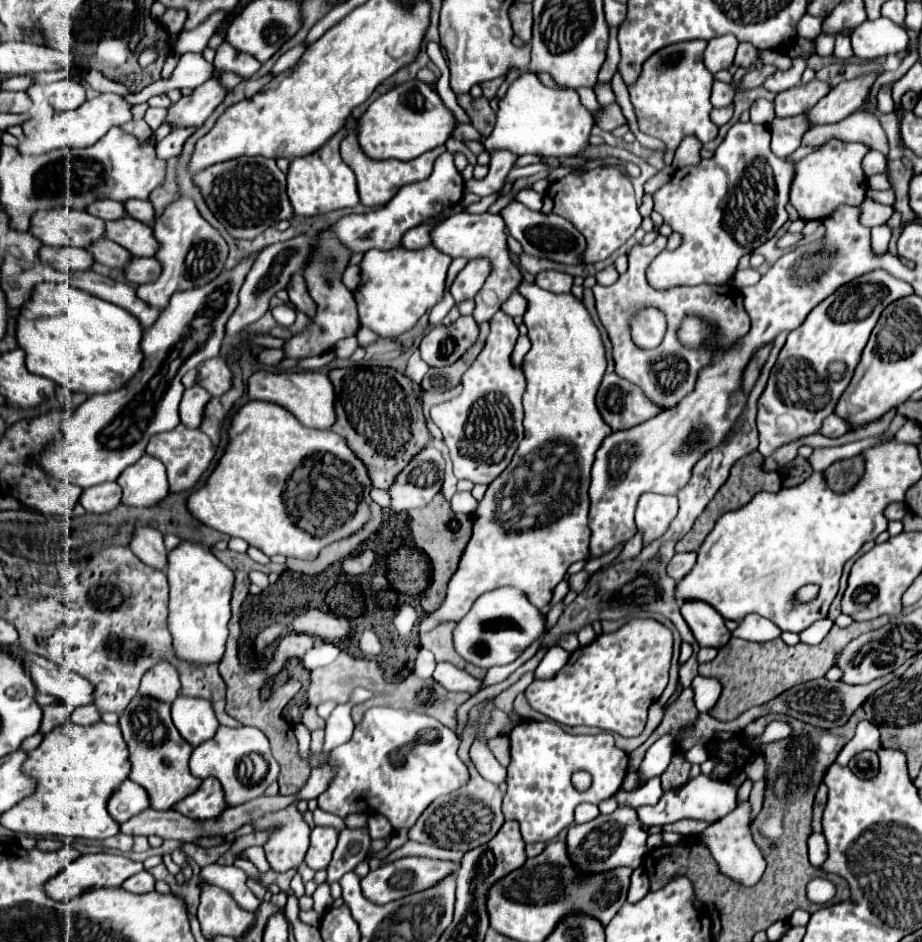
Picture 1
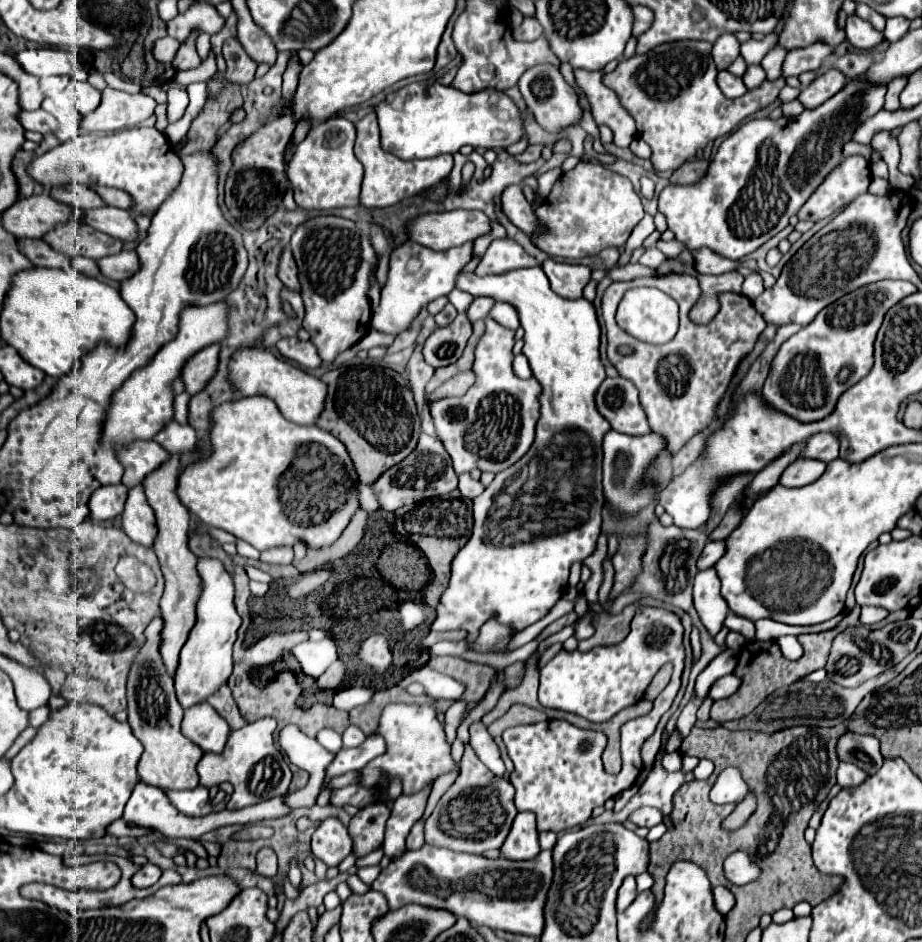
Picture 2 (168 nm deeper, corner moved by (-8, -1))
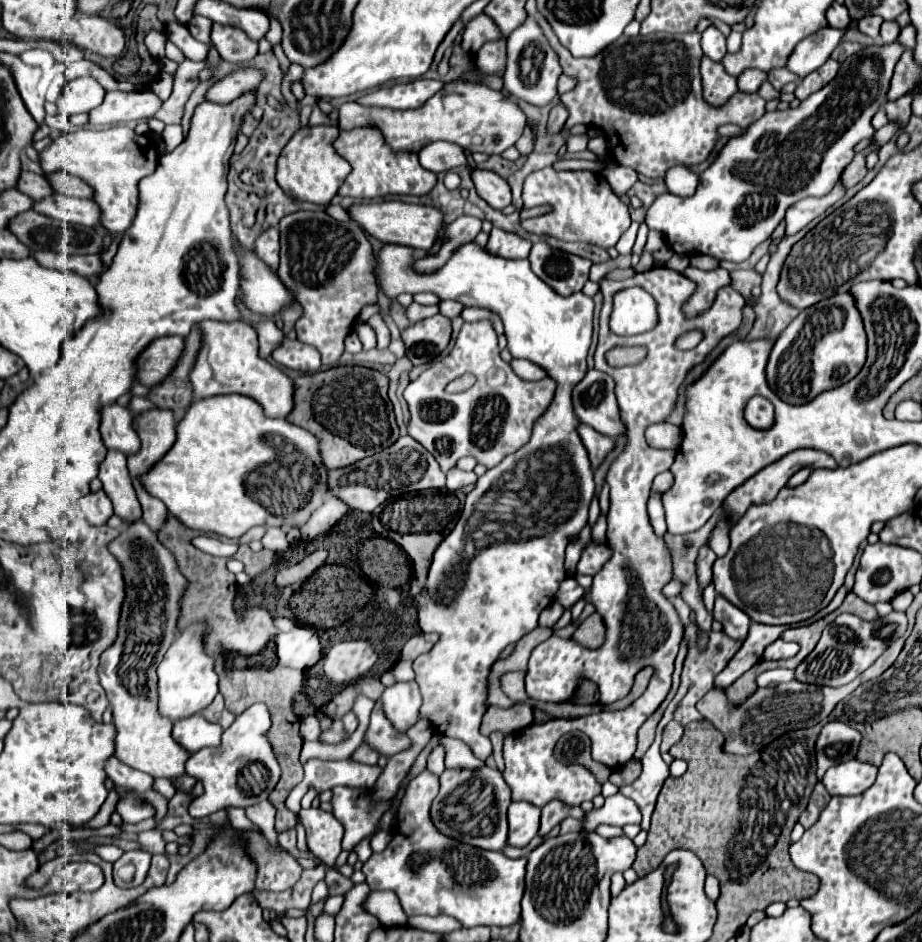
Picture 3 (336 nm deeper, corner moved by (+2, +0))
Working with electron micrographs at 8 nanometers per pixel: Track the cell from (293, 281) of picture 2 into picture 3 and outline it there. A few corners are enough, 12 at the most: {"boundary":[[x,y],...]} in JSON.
{"boundary":[[278,228],[256,240],[256,256],[278,268]]}

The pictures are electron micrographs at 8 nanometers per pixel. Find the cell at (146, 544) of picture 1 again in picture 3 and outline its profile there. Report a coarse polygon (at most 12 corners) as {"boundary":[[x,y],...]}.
{"boundary":[[108,452],[98,478],[114,514],[132,524],[142,508],[122,452]]}

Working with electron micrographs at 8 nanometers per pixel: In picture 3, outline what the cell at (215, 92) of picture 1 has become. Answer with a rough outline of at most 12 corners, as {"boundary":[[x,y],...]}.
{"boundary":[[214,24],[212,42],[230,64],[258,54],[258,44],[234,26]]}

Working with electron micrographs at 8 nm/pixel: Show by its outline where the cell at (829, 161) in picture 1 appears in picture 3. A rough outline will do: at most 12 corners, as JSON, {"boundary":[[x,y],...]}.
{"boundary":[[842,180],[830,194],[804,198],[786,210],[786,234],[796,234],[844,194]]}

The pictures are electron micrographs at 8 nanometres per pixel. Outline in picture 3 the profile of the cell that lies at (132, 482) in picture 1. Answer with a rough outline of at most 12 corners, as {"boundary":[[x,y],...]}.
{"boundary":[[118,404],[102,410],[108,450],[140,452],[132,414]]}

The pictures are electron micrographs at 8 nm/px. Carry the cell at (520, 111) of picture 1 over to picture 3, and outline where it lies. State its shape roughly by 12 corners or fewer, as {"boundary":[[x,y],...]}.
{"boundary":[[534,18],[508,36],[504,90],[548,106],[562,74]]}

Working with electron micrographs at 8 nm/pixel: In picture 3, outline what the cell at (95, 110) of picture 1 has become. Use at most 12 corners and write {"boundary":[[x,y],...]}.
{"boundary":[[108,92],[90,126],[148,120],[160,98],[150,92]]}

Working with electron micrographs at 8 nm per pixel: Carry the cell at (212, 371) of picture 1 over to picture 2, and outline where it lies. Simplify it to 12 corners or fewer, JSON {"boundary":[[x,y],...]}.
{"boundary":[[220,345],[194,353],[180,371],[186,393],[198,393],[216,371]]}

